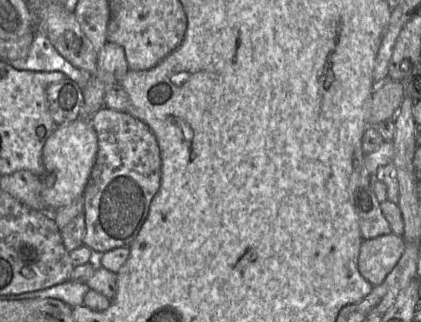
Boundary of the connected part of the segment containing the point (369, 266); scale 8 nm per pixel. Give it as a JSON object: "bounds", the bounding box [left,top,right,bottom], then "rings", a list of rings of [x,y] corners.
{"bounds":[358,233,405,286],"rings":[[[394,233],[363,239],[358,259],[359,272],[373,286],[381,284],[398,263],[405,246],[404,238]]]}

